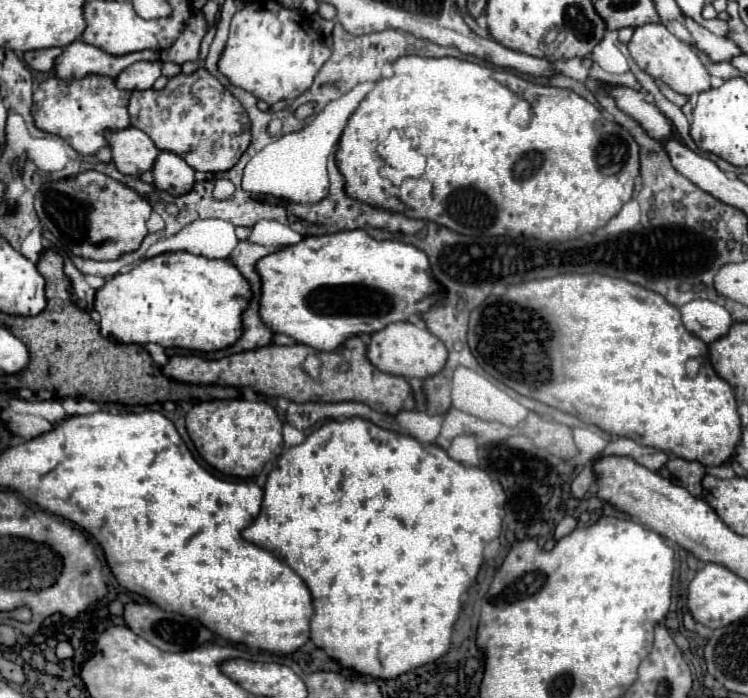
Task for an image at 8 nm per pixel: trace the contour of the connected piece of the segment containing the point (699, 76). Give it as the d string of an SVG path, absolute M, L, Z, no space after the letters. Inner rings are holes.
M662 23L638 27L628 43L628 51L642 71L664 81L670 89L674 89L676 93L686 95L686 97L692 97L706 89L718 89L724 85L724 81L728 81L728 79L720 79L720 77L712 75L710 71L706 71L706 67L702 65L702 61L698 59L694 49L688 43L674 37L672 33L668 33L668 29Z

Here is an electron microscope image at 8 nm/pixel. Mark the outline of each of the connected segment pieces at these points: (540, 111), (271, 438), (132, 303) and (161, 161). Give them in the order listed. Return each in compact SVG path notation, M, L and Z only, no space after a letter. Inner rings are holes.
M408 55L408 57L396 59L392 63L392 67L394 67L394 75L388 79L380 79L376 83L376 87L366 95L366 99L360 103L360 107L352 113L352 117L340 137L336 163L338 163L340 173L346 177L346 193L350 197L354 197L356 201L374 205L378 209L402 213L410 219L434 221L438 225L444 225L456 233L466 233L470 237L478 237L478 235L518 237L518 235L524 235L524 237L538 237L542 241L570 241L570 239L582 237L584 233L594 233L594 231L602 229L622 209L622 205L632 199L636 177L640 175L640 155L638 155L636 141L618 123L602 119L600 111L592 103L588 103L586 99L576 95L574 91L558 89L558 87L550 87L550 85L536 85L536 83L526 81L514 73L494 71L494 69L488 69L488 67L482 67L482 65L476 65L470 61L454 59L454 57L426 59L426 57ZM398 199L400 199L402 207L406 207L406 211L398 209Z
M244 399L196 403L186 415L188 435L198 455L216 471L232 477L256 477L264 465L282 453L282 421L272 405Z
M176 251L140 261L132 271L118 273L106 279L106 285L96 291L96 311L100 313L102 335L116 343L158 343L162 347L178 347L190 351L220 351L242 337L242 313L252 299L250 283L226 259L206 259L202 255Z
M162 151L152 169L156 189L162 189L174 197L178 197L182 193L190 193L190 189L196 183L194 173L196 171L182 157L178 157L170 151Z

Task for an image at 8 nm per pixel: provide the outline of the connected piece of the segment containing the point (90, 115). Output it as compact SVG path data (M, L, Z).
M86 75L82 79L48 77L34 93L32 117L38 129L66 139L66 143L80 155L96 155L108 147L106 131L120 131L130 127L128 115L130 93L118 89L114 79L104 75Z

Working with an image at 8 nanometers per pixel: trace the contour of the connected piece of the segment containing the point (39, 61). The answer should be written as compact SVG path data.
M60 47L52 49L38 49L38 51L28 51L24 55L24 61L36 69L36 71L52 71L56 67L56 59L62 55Z

